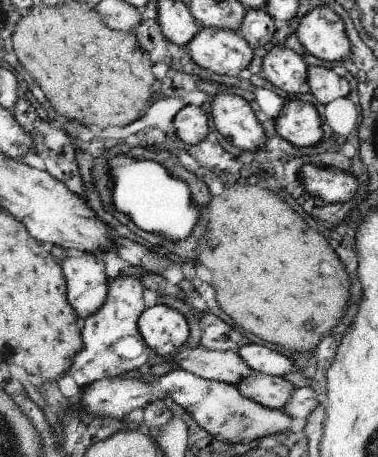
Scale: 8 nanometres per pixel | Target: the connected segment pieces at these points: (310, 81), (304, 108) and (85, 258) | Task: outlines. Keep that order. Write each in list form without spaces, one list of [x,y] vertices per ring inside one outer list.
[[[309,66],[307,68],[307,92],[311,92],[317,104],[327,106],[329,102],[347,96],[349,86],[345,78],[339,78],[335,72],[323,66]]]
[[[285,100],[279,114],[273,118],[273,126],[279,138],[295,148],[313,148],[321,142],[319,114],[315,108],[301,100]]]
[[[71,252],[63,258],[63,274],[67,276],[67,302],[81,320],[95,314],[105,298],[107,286],[101,264],[89,252]]]

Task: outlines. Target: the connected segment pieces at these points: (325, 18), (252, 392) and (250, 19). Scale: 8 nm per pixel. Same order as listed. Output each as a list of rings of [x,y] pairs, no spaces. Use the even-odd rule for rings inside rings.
[[[313,8],[307,12],[295,30],[299,44],[309,56],[323,62],[341,62],[347,58],[349,42],[341,18],[331,8]]]
[[[259,372],[241,378],[235,384],[235,388],[241,394],[241,398],[253,400],[255,404],[261,404],[263,408],[269,410],[281,410],[281,406],[289,402],[293,392],[291,382],[285,382],[283,378],[277,376],[265,376]]]
[[[247,10],[243,14],[243,20],[239,24],[239,36],[243,36],[243,40],[253,46],[253,48],[259,48],[259,46],[265,46],[271,42],[275,30],[279,26],[265,14],[265,10]]]

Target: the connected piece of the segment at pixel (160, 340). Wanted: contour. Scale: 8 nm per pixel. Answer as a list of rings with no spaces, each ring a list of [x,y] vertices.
[[[163,304],[143,310],[137,326],[143,338],[141,344],[147,344],[157,356],[173,354],[185,344],[189,332],[185,318],[177,310]]]

